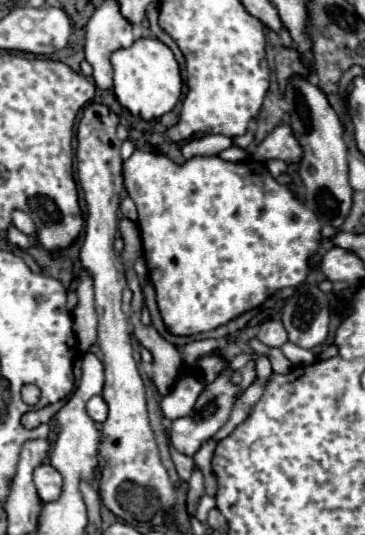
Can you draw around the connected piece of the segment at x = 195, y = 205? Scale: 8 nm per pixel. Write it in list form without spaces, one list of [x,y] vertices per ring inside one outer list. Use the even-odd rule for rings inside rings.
[[[135,150],[133,156],[123,162],[123,176],[125,176],[127,194],[137,204],[137,212],[139,212],[137,226],[139,226],[141,242],[143,242],[143,256],[147,260],[149,278],[151,278],[151,282],[155,286],[155,292],[157,292],[157,304],[159,304],[161,318],[163,318],[163,322],[165,322],[165,326],[171,334],[193,336],[193,334],[199,334],[199,332],[215,330],[215,328],[231,322],[233,318],[241,316],[243,312],[251,310],[251,308],[259,308],[277,290],[299,286],[309,276],[311,258],[321,250],[321,244],[323,244],[323,236],[321,236],[323,226],[321,226],[321,222],[305,206],[305,202],[297,198],[295,190],[277,184],[277,180],[269,174],[265,164],[263,166],[253,166],[253,164],[245,164],[245,162],[227,162],[227,160],[221,160],[219,156],[195,156],[195,158],[191,158],[185,164],[179,166],[163,154]]]

